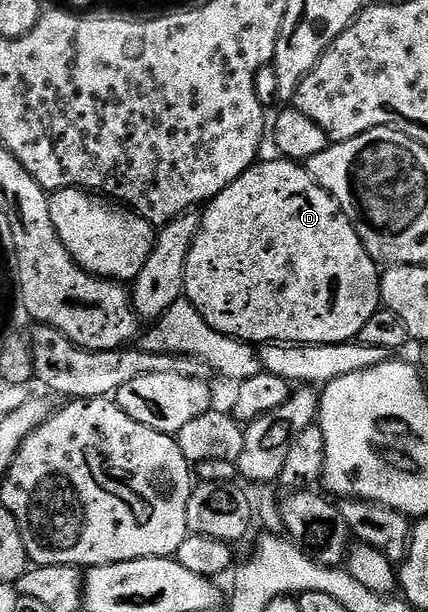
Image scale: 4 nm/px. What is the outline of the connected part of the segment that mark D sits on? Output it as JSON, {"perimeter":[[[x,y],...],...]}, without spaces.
{"perimeter":[[[272,157],[264,163],[258,161],[240,175],[223,193],[209,200],[201,215],[201,228],[191,245],[191,253],[187,257],[187,269],[185,270],[184,298],[190,299],[199,309],[199,313],[219,333],[230,335],[232,339],[243,339],[254,345],[267,343],[348,343],[360,336],[363,325],[371,318],[381,301],[381,277],[379,265],[367,253],[359,233],[355,233],[353,222],[341,212],[341,206],[334,201],[315,181],[315,177],[309,172],[308,166],[292,159]]]}

